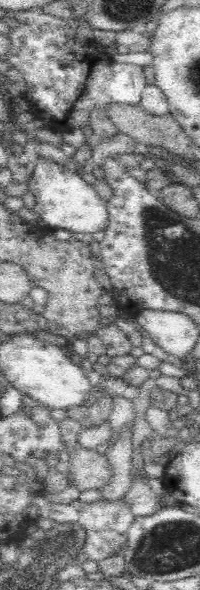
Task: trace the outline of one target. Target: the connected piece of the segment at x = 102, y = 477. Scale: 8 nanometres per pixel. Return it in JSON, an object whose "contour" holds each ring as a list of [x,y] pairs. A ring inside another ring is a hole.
{"contour":[[[82,446],[75,449],[75,455],[68,460],[69,478],[81,490],[90,488],[101,490],[112,482],[112,465],[106,455],[97,449],[87,449]]]}

